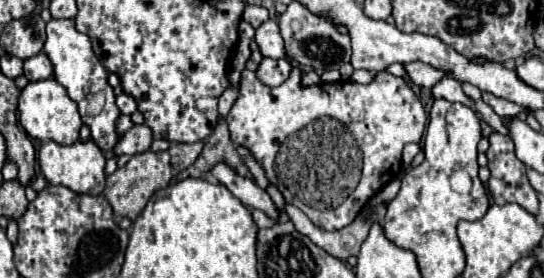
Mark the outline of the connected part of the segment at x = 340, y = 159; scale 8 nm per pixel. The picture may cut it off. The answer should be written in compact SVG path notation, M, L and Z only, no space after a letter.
M295 68L293 74L277 88L263 84L255 72L243 70L239 98L225 120L233 144L249 148L263 170L275 172L275 186L285 190L285 202L301 206L309 220L321 230L341 230L349 226L369 198L373 198L373 194L385 186L385 178L387 182L397 178L401 170L403 146L409 142L421 142L428 115L405 80L387 72L377 72L369 84L319 82L313 86L303 86L301 72Z

